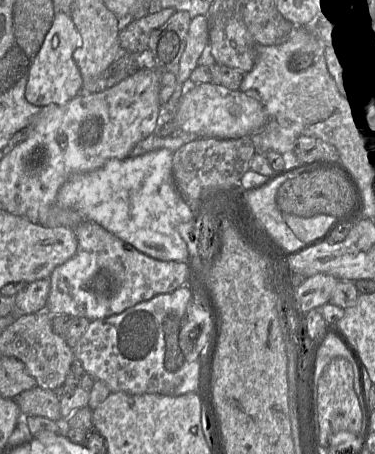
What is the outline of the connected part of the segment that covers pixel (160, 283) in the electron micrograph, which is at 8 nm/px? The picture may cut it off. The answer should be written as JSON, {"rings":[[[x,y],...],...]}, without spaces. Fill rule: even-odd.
{"rings":[[[83,221],[75,228],[75,234],[77,238],[75,255],[56,267],[48,278],[50,291],[46,311],[52,316],[65,314],[75,318],[87,318],[90,322],[107,318],[159,294],[170,293],[187,286],[191,279],[192,271],[188,263],[149,257],[94,222]]]}

